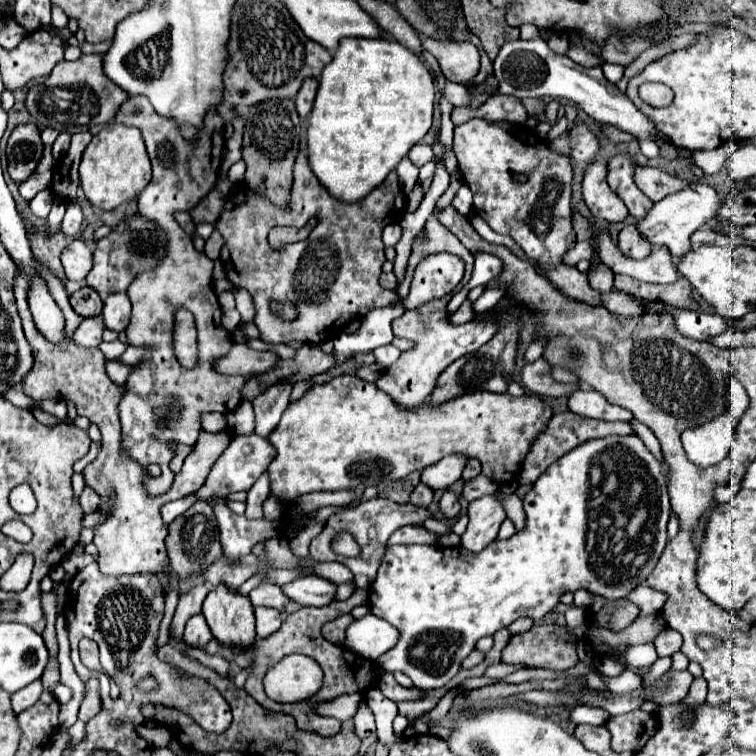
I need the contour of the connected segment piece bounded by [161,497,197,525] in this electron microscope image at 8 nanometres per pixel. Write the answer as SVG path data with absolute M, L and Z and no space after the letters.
M185 497L185 499L177 499L177 501L173 501L173 503L163 505L163 507L161 507L161 517L163 517L165 525L169 525L175 517L179 517L181 513L185 513L185 509L187 509L191 503L195 503L195 501L197 501L195 497Z

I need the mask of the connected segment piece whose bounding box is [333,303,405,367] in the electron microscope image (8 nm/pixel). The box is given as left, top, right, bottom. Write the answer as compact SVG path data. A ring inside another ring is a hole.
M401 303L385 307L385 309L375 309L361 319L361 327L355 333L345 333L345 331L339 333L335 337L335 351L333 351L335 365L333 367L341 367L349 359L353 359L357 353L365 353L381 345L389 345L393 339L391 323L393 319L401 317L403 311L405 307Z

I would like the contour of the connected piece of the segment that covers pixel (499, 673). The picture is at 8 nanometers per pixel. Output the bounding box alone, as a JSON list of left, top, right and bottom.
[484,662,526,679]

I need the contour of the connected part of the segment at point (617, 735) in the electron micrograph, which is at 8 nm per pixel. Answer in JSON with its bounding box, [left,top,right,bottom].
[605,711,651,751]

